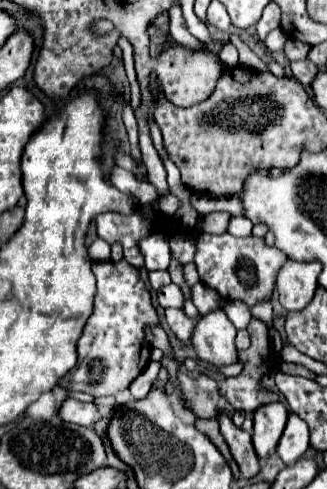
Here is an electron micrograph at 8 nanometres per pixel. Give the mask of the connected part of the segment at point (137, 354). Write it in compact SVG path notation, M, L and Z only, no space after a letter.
M121 260L119 264L115 262L95 262L93 264L93 274L97 278L97 296L95 296L95 310L89 316L83 336L77 344L79 350L79 360L73 372L65 374L65 378L61 378L61 386L67 390L77 390L77 392L87 392L91 396L115 396L117 392L129 388L129 384L145 370L145 366L149 364L149 344L145 340L145 326L147 324L157 324L157 312L151 304L151 294L145 288L145 284L139 278L139 272L135 266L129 266L125 260Z

